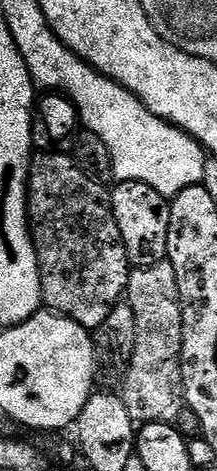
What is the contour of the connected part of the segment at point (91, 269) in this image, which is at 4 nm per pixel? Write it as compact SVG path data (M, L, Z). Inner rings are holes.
M63 151L36 152L27 172L27 227L35 244L43 305L52 313L73 319L88 331L101 327L109 319L109 311L124 300L133 268L121 243L121 231L117 231L110 192L99 185L102 184L89 176L74 156Z

